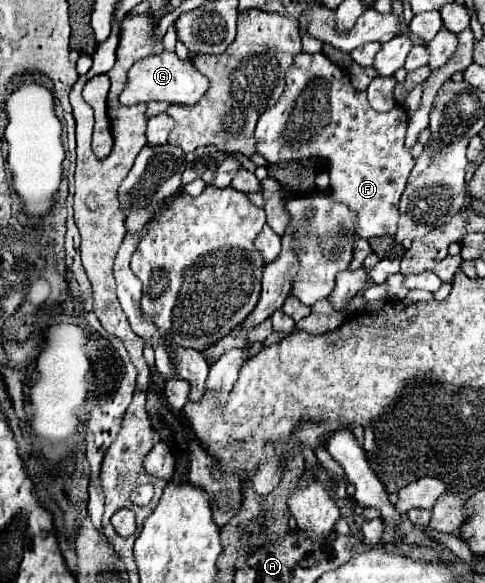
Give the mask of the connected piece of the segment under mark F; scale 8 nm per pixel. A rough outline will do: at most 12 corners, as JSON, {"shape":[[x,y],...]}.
{"shape":[[295,56],[255,128],[269,164],[327,158],[357,236],[395,236],[407,113]]}

